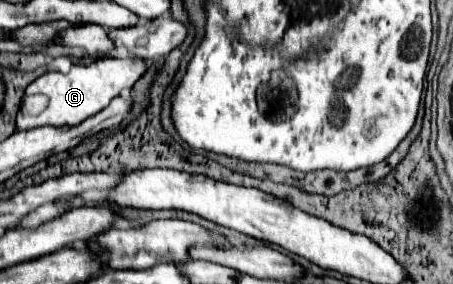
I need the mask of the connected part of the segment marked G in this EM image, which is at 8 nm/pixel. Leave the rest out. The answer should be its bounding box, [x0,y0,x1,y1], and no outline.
[16,55,148,131]

